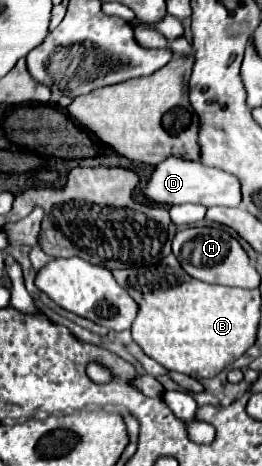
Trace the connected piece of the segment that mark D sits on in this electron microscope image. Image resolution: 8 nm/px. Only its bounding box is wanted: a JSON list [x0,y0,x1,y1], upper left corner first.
[141,156,241,208]

